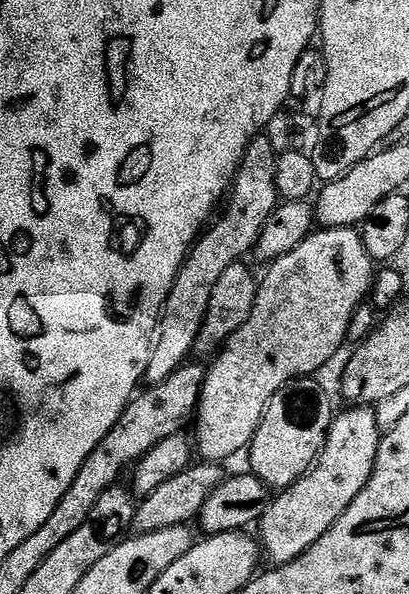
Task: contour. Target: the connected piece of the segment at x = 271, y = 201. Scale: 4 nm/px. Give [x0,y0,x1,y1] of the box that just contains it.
[145,134,279,385]

